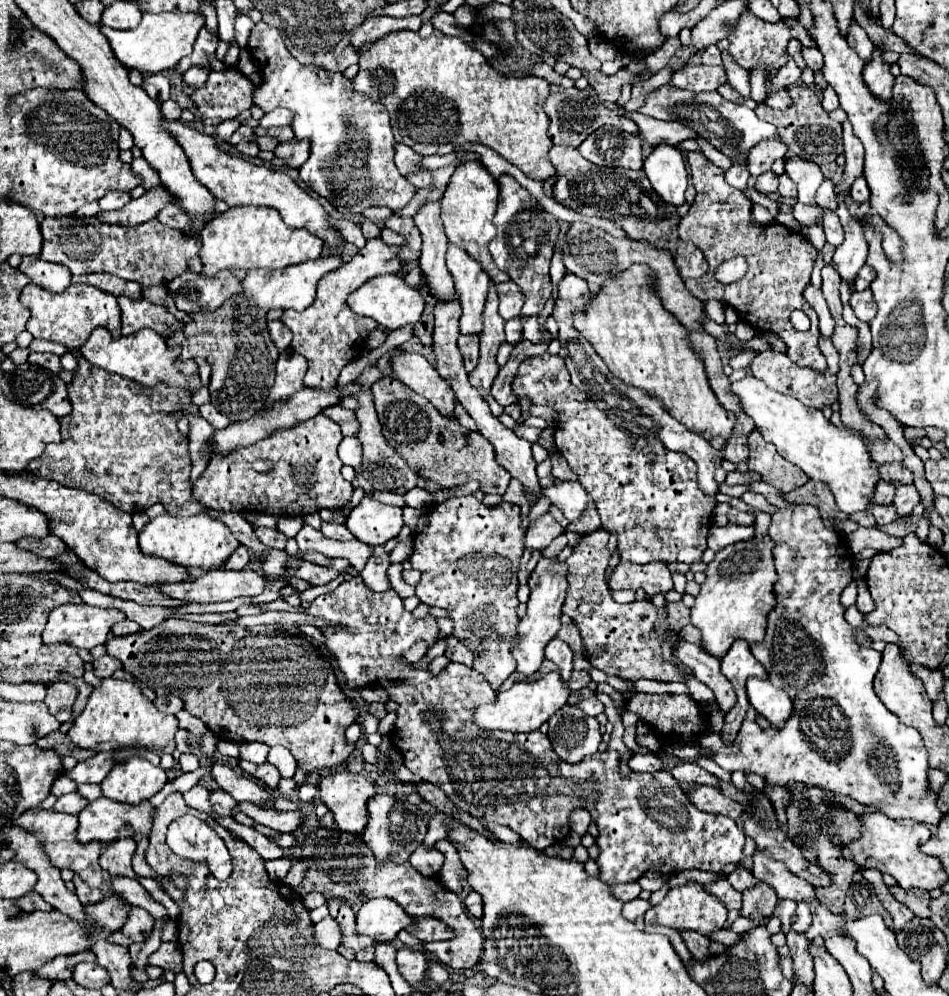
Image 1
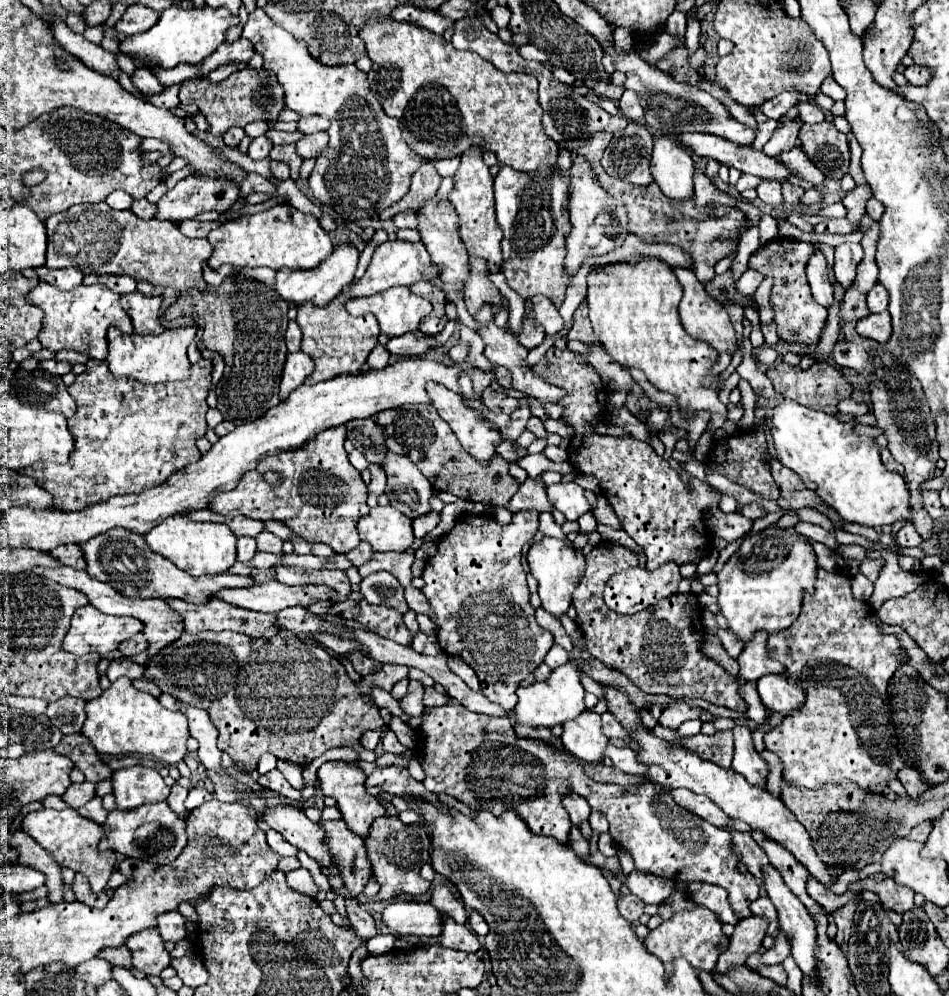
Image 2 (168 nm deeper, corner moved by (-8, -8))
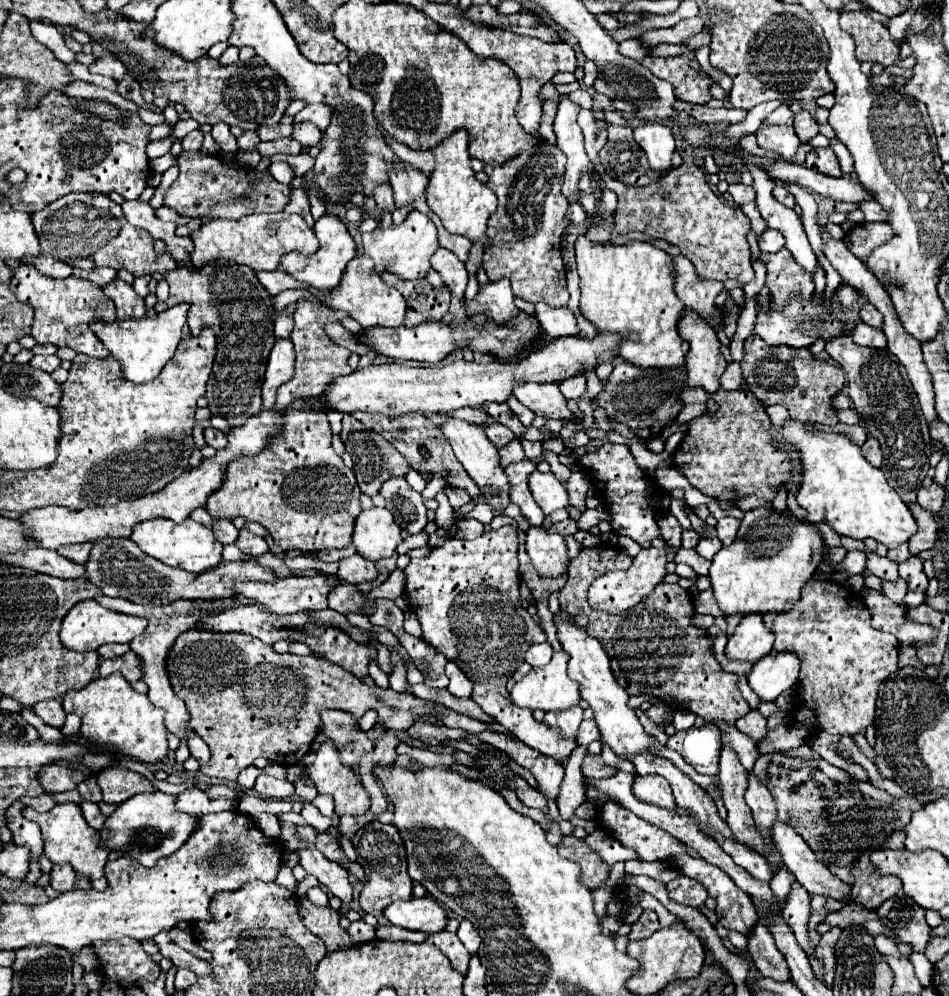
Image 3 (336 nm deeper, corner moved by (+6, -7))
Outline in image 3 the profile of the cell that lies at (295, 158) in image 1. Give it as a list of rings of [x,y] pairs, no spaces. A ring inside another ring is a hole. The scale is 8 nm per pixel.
[[[298,123],[298,125],[294,125],[292,139],[296,139],[304,147],[312,147],[322,139],[322,131],[312,123]]]

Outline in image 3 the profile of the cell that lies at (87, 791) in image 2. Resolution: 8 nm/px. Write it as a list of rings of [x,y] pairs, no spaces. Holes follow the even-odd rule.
[[[42,793],[40,797],[34,797],[34,799],[22,797],[20,801],[22,801],[26,807],[32,807],[32,809],[36,809],[36,811],[50,811],[50,809],[56,805],[56,799],[54,799],[50,793]]]

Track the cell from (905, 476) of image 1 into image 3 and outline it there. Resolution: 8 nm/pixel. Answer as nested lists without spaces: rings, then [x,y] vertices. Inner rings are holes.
[[[868,437],[866,443],[862,445],[862,451],[864,451],[864,457],[874,465],[874,467],[880,467],[882,465],[882,451],[880,451],[880,445],[876,443],[874,437]]]

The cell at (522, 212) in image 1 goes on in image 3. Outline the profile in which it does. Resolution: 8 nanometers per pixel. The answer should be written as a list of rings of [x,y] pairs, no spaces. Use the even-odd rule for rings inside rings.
[[[540,143],[536,151],[522,151],[516,159],[504,163],[504,165],[486,165],[484,171],[488,175],[488,187],[496,193],[498,197],[498,207],[490,215],[488,221],[488,239],[490,245],[484,249],[484,271],[490,281],[500,281],[502,277],[510,279],[512,291],[516,297],[532,303],[546,303],[554,307],[564,307],[568,303],[568,291],[566,291],[566,273],[564,273],[564,263],[560,255],[560,241],[562,233],[568,227],[566,221],[566,209],[568,201],[560,193],[562,187],[562,177],[564,177],[564,153],[558,147],[552,147],[548,143]]]

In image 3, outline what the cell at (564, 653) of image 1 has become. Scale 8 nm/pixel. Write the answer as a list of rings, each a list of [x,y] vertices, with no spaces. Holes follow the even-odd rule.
[[[546,641],[546,643],[532,645],[532,647],[526,651],[524,659],[526,659],[532,667],[544,667],[544,665],[548,665],[550,659],[552,659],[552,645],[550,645],[548,641]]]

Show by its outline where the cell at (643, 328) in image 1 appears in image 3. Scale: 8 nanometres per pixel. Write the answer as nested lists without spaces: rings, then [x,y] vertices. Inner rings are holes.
[[[578,237],[576,239],[576,263],[578,263],[578,275],[580,275],[580,291],[582,291],[582,297],[580,297],[580,313],[596,327],[596,331],[600,331],[600,333],[606,333],[606,331],[610,331],[610,333],[616,333],[616,335],[620,335],[620,343],[618,343],[618,351],[616,351],[616,355],[618,357],[622,357],[624,361],[628,361],[628,363],[632,363],[632,365],[636,365],[636,367],[640,367],[640,369],[678,369],[678,367],[684,367],[684,357],[686,357],[686,353],[688,353],[688,343],[678,335],[678,331],[676,331],[676,323],[678,323],[678,319],[680,319],[680,311],[684,309],[684,303],[676,297],[676,293],[674,293],[674,279],[672,279],[672,271],[674,271],[674,267],[672,267],[672,257],[668,255],[668,253],[664,253],[664,251],[660,251],[658,247],[654,247],[654,245],[650,245],[650,243],[646,243],[646,241],[630,241],[630,243],[626,243],[626,245],[596,245],[596,243],[592,243],[592,241],[588,241],[586,237]]]

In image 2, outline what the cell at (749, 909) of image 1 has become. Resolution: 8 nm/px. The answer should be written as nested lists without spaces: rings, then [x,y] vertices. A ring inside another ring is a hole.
[[[750,916],[736,924],[734,934],[730,936],[730,946],[726,952],[720,954],[716,972],[726,974],[730,968],[746,966],[746,958],[754,954],[762,946],[762,938],[766,934],[768,922],[758,916]]]

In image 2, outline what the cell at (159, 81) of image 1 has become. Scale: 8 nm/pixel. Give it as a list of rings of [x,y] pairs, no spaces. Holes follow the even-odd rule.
[[[136,68],[136,70],[134,70],[134,74],[130,76],[130,80],[132,80],[132,84],[134,84],[142,94],[152,96],[152,94],[162,92],[160,82],[156,80],[156,76],[154,76],[148,68]]]

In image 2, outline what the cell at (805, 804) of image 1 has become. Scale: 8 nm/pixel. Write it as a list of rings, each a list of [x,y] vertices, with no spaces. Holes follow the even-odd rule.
[[[854,898],[850,904],[846,904],[844,908],[836,910],[832,914],[836,926],[838,926],[838,932],[836,932],[836,944],[846,944],[848,938],[850,938],[850,926],[852,926],[852,918],[854,918],[854,910],[856,910],[856,904],[860,902],[860,898]]]

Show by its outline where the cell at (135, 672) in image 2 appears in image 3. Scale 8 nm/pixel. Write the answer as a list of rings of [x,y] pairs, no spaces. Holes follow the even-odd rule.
[[[128,651],[126,655],[120,655],[114,659],[104,659],[98,667],[98,673],[100,673],[100,677],[120,673],[126,681],[134,683],[140,679],[140,663],[136,663],[136,655],[132,655],[132,651]]]

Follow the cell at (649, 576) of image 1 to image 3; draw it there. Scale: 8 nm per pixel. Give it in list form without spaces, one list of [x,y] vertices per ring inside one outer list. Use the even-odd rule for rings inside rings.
[[[648,549],[648,551],[640,551],[634,559],[628,571],[608,571],[606,575],[600,575],[588,591],[588,603],[604,613],[622,613],[634,605],[638,605],[646,595],[650,595],[654,591],[654,587],[658,583],[662,583],[664,575],[666,575],[666,553],[662,549]]]

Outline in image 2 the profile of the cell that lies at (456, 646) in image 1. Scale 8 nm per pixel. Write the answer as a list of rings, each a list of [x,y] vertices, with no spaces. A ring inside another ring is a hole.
[[[448,656],[448,666],[456,676],[460,676],[468,684],[470,690],[474,690],[474,692],[480,690],[480,682],[478,682],[476,672],[460,656]]]

